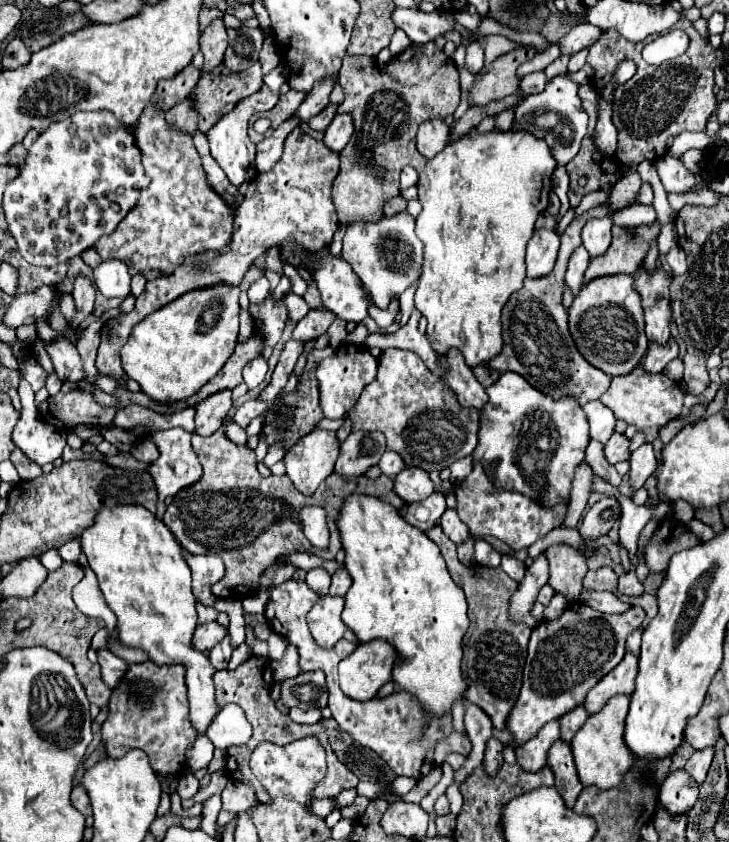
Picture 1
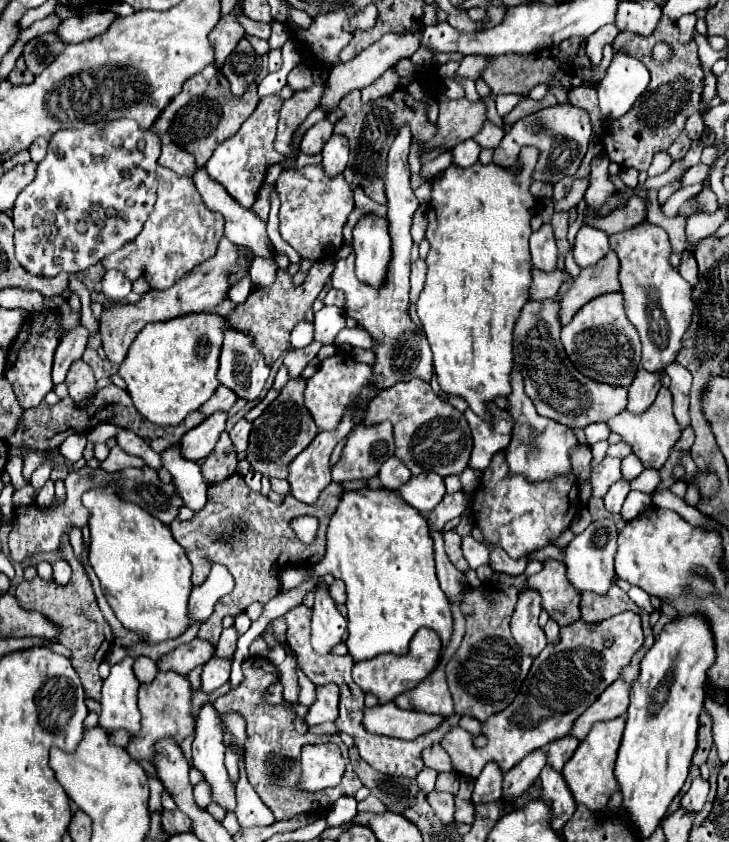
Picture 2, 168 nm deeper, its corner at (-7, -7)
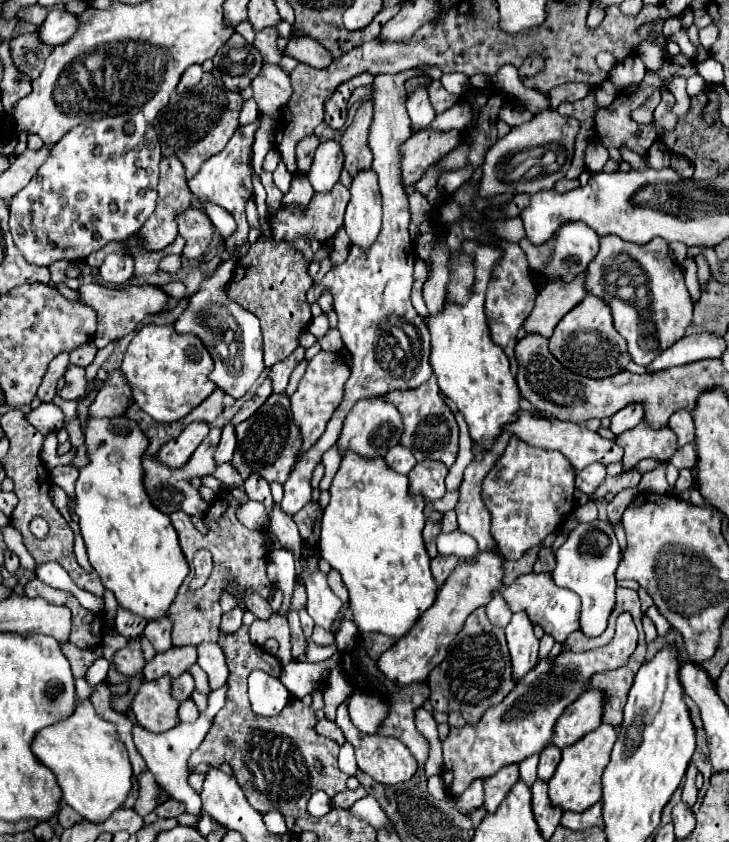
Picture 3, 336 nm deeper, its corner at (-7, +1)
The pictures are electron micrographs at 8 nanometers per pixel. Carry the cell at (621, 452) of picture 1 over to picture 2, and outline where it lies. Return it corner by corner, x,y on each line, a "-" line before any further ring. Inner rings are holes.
606,456
594,470
592,470
592,488
594,488
594,496
596,498
602,498
606,494
606,490
618,482
622,478
622,472
620,472
620,460
612,458
612,456

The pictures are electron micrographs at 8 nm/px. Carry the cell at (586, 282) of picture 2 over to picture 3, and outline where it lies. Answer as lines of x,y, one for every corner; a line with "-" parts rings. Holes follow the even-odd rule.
584,274
576,276
572,284
558,280
554,284
542,286
536,296
536,306
524,322
524,330
538,332
544,338
550,338
560,318
566,316
576,304
580,304
584,296
586,296

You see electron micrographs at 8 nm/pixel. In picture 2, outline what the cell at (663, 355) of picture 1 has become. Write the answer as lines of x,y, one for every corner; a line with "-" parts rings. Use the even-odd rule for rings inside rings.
640,370
628,388
628,410
638,414
644,412
656,398
658,390
662,388
662,372
644,372

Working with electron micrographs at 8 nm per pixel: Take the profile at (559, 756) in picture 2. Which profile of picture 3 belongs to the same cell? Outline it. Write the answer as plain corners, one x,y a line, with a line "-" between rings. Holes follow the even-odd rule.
546,746
542,752
540,752
540,764
538,764
538,778
542,782
548,782
556,770
560,762
560,748
556,746

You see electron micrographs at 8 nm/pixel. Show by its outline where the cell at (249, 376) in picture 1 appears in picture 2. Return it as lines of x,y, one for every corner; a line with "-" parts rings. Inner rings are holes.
226,330
220,354
220,384
232,388
240,398
256,400
268,380
270,368
252,346
252,338
240,330

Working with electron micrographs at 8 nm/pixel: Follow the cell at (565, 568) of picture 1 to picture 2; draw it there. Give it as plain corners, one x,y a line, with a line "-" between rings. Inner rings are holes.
544,560
544,568
530,576
526,588
534,588
542,594
542,608
548,610
560,626
580,620
580,592
568,584
564,562

